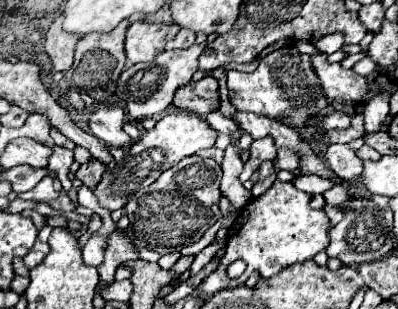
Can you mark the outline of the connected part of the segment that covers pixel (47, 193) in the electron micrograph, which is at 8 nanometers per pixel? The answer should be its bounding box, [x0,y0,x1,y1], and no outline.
[19,176,59,202]

